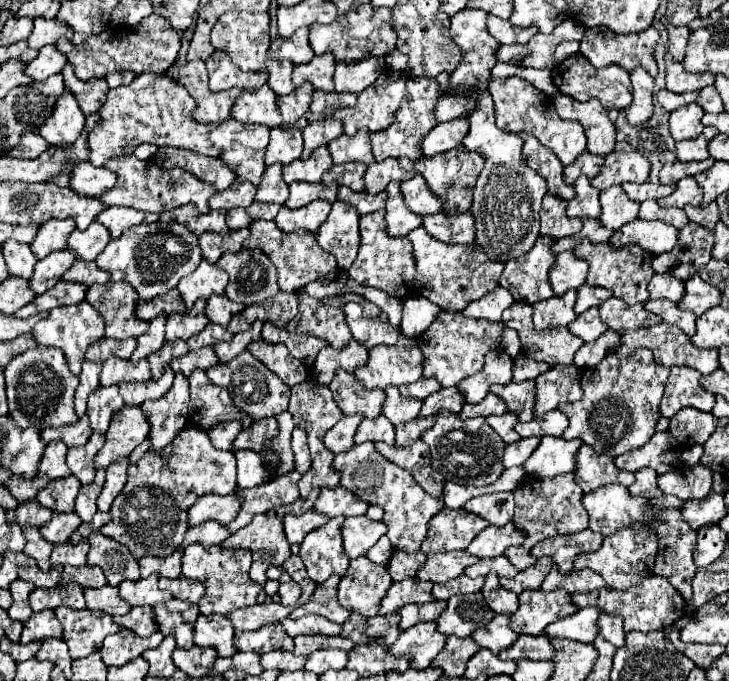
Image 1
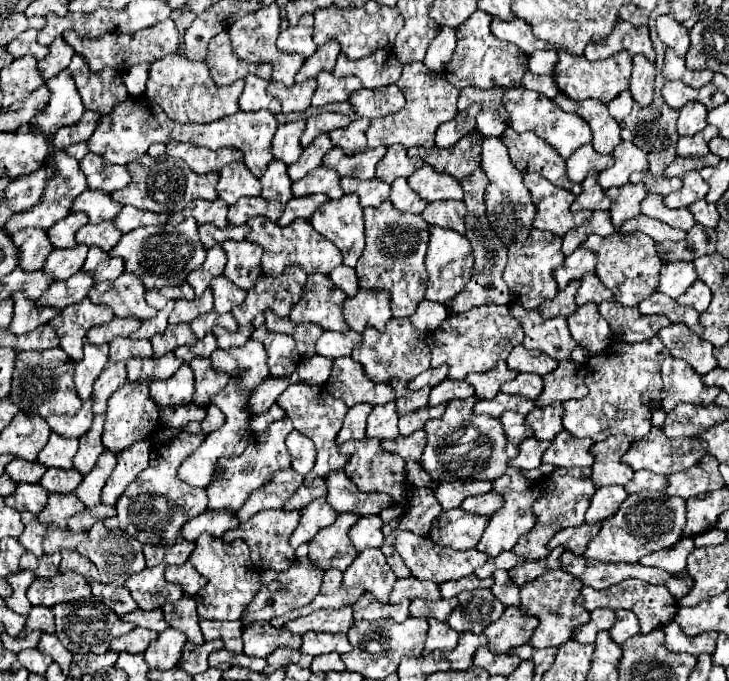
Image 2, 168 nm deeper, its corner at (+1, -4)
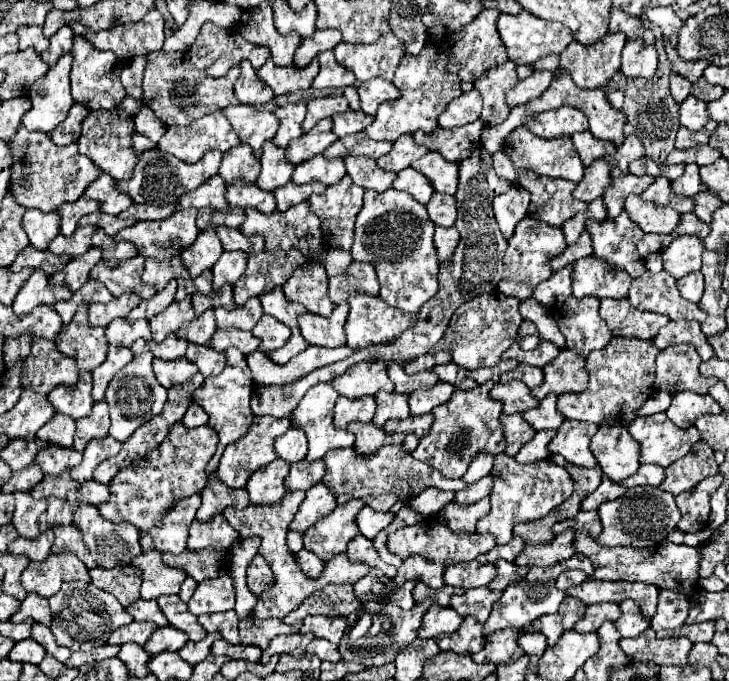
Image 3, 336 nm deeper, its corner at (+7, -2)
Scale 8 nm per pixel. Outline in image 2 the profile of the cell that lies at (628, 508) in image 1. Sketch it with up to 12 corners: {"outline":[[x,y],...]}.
{"outline":[[622,486],[598,488],[586,522],[610,518],[626,500]]}

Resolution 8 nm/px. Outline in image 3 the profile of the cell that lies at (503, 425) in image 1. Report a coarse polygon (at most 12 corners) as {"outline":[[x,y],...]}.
{"outline":[[502,414],[506,454],[518,450],[536,434],[522,414]]}

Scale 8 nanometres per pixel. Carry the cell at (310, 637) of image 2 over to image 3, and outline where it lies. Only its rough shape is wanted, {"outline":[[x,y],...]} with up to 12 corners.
{"outline":[[308,616],[304,634],[338,644],[346,630],[344,618]]}

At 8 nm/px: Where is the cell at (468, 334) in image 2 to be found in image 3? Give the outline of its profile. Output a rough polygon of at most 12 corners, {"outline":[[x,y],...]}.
{"outline":[[482,294],[440,344],[466,370],[494,366],[522,324],[520,300]]}

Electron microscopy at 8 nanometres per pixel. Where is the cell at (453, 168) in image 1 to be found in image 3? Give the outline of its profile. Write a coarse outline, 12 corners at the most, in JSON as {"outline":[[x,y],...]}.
{"outline":[[482,122],[432,134],[414,132],[416,144],[448,162],[466,160],[480,144]]}

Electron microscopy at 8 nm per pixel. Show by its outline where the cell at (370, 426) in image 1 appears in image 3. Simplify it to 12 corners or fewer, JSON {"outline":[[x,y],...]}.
{"outline":[[376,392],[372,424],[382,428],[388,420],[404,420],[408,396]]}

